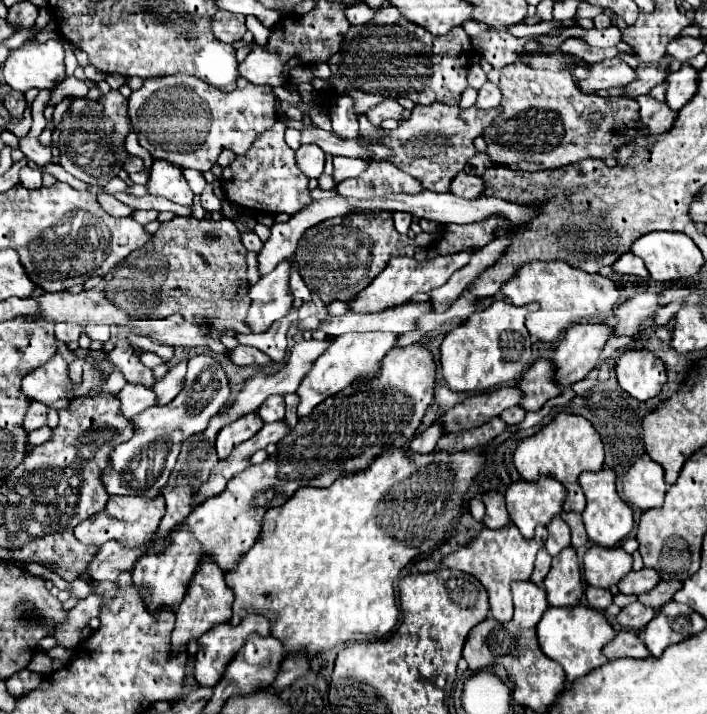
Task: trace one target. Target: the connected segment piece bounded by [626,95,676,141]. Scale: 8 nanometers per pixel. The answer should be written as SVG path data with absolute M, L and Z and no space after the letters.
M642 95L638 99L640 111L638 111L638 125L628 129L626 137L630 141L636 141L638 137L650 137L650 135L660 135L666 133L672 127L672 121L676 117L676 111L668 109L666 103L654 101L650 95Z

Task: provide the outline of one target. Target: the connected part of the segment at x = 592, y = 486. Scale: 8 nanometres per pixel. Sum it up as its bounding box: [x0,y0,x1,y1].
[578,469,634,547]

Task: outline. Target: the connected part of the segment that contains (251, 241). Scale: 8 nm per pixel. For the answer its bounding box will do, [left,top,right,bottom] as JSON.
[240,231,262,251]

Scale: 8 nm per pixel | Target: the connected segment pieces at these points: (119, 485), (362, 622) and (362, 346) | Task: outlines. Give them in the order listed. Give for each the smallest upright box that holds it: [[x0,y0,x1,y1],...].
[[102,353,230,497],[226,447,486,657],[296,333,398,417]]

